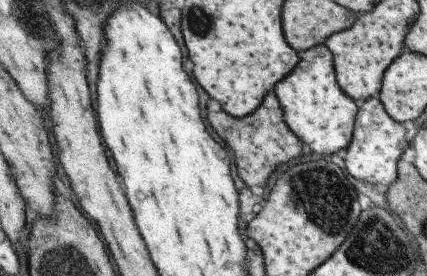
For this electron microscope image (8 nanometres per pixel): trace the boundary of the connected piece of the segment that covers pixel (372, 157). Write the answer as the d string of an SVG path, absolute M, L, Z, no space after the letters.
M378 98L359 103L350 147L346 149L344 165L346 172L359 181L370 185L390 185L398 177L398 163L401 155L411 145L406 140L406 129L399 121L392 119Z

